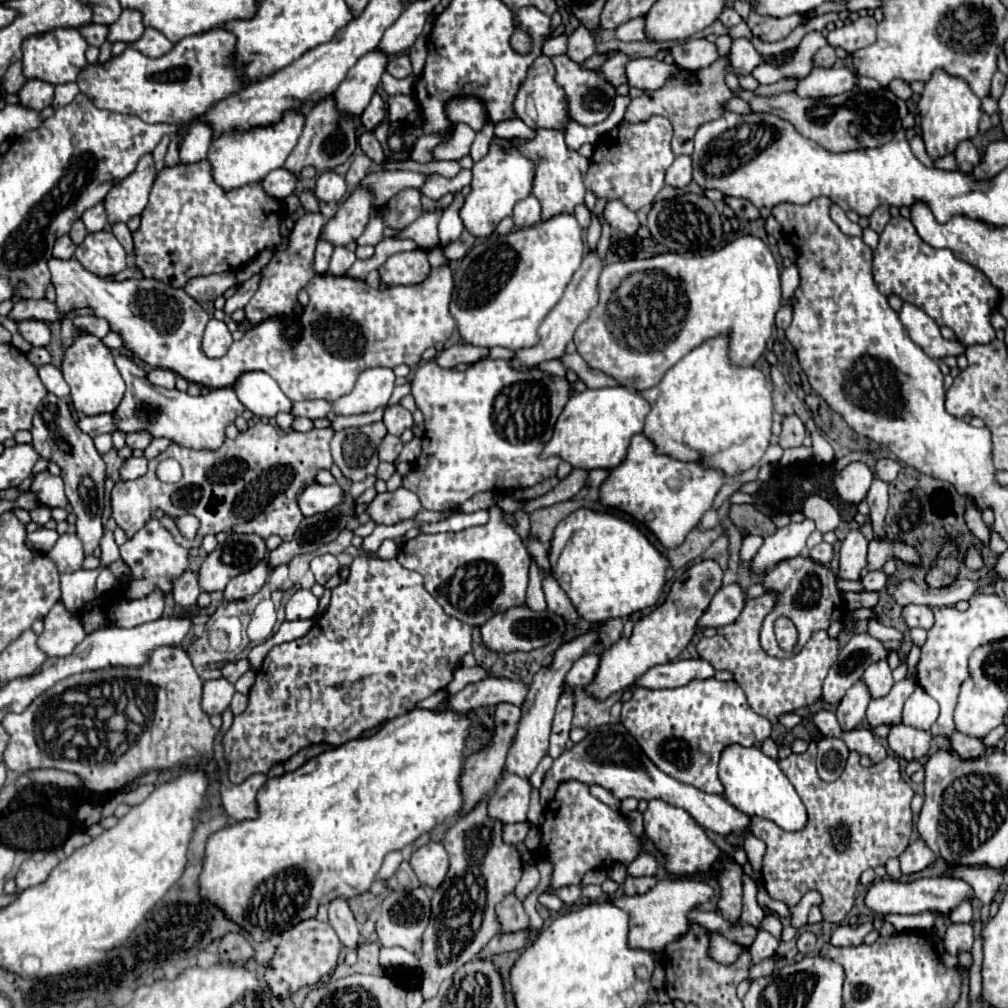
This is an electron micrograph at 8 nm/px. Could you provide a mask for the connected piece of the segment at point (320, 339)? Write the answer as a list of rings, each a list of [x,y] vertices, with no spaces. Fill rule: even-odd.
[[[50,259],[48,267],[52,273],[52,285],[56,287],[56,309],[60,317],[68,317],[74,309],[88,307],[92,309],[96,317],[108,321],[110,329],[122,337],[124,347],[130,353],[134,353],[140,361],[144,361],[152,369],[156,367],[170,369],[176,375],[192,383],[202,383],[210,389],[230,387],[236,383],[238,375],[246,371],[264,371],[280,385],[284,395],[290,397],[292,401],[324,399],[332,403],[352,391],[358,375],[364,369],[370,369],[370,367],[394,369],[396,365],[402,365],[402,363],[406,363],[408,367],[416,367],[420,363],[422,353],[428,347],[434,347],[438,341],[446,341],[456,329],[456,321],[448,313],[452,287],[454,287],[450,265],[432,267],[430,275],[426,277],[426,283],[420,283],[418,287],[374,289],[366,281],[352,279],[346,275],[342,277],[316,275],[306,287],[310,295],[310,303],[308,307],[304,307],[304,313],[298,319],[302,325],[302,333],[298,339],[288,341],[284,337],[286,325],[282,319],[266,319],[254,325],[252,329],[248,329],[244,337],[228,349],[228,355],[224,359],[208,359],[200,347],[202,333],[208,321],[208,313],[184,289],[170,287],[168,283],[162,283],[158,279],[146,279],[146,277],[126,279],[126,281],[104,281],[104,279],[98,279],[94,273],[86,271],[76,259],[70,259],[70,261]]]

